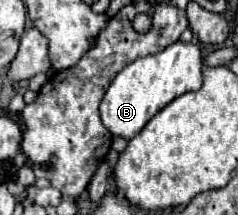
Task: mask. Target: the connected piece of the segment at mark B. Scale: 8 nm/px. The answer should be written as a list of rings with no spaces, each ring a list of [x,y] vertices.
[[[177,40],[157,54],[137,58],[115,76],[115,80],[111,82],[109,90],[103,96],[99,112],[105,128],[113,136],[131,140],[169,102],[173,102],[177,96],[185,92],[199,90],[203,86],[201,68],[203,68],[203,56],[195,42]]]

